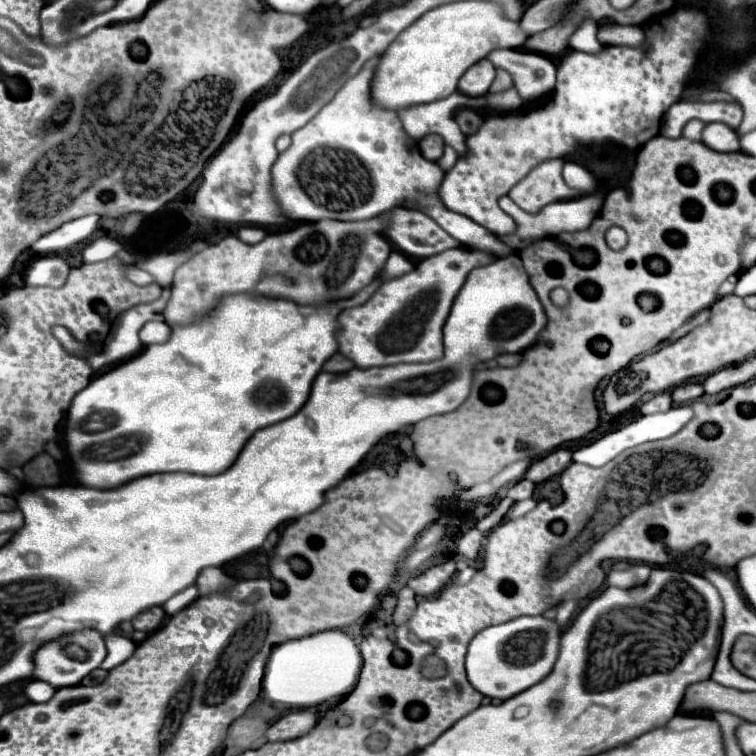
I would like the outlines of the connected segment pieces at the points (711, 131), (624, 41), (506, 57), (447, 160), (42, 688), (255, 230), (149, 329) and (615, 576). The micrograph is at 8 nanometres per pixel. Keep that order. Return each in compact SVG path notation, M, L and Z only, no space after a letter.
M709 123L703 129L703 143L715 151L723 153L733 153L741 149L739 135L735 129L731 129L725 123Z
M605 25L599 29L599 43L601 45L641 45L643 43L643 31L633 25Z
M505 49L491 53L487 59L491 59L495 67L511 73L523 101L533 101L555 87L555 65L539 53Z
M445 145L445 153L443 153L443 157L441 157L437 163L441 165L443 171L447 171L447 169L451 169L451 165L455 165L457 157L459 157L459 155L457 155L449 145Z
M31 681L25 689L25 695L31 703L45 703L55 695L55 689L51 689L51 685L43 685L43 681Z
M241 227L237 231L237 237L243 241L243 243L249 243L249 245L255 245L259 241L265 239L265 231L261 227Z
M151 321L147 325L143 325L141 333L139 333L139 339L143 345L153 345L153 343L163 343L167 341L171 329L167 323L161 323L161 321Z
M633 563L623 571L613 569L607 575L607 583L615 585L615 587L635 587L635 585L643 585L649 579L649 573L651 573L651 565Z

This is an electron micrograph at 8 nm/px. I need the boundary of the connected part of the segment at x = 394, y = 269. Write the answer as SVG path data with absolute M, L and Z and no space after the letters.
M393 251L391 257L387 259L385 275L387 275L387 277L397 277L397 275L409 273L411 269L413 269L413 263L409 261L409 257L405 257L405 255L399 253L399 251Z

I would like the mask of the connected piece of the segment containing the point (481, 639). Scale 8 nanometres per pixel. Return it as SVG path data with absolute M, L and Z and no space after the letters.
M543 615L517 617L513 621L487 627L469 643L465 663L467 679L479 693L489 699L511 699L551 673L559 653L559 639L561 627Z

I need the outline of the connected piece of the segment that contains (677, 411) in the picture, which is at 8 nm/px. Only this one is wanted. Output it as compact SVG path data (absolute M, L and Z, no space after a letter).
M683 405L683 407L671 407L667 413L655 413L651 417L639 417L637 421L613 431L613 433L607 433L605 437L601 437L599 441L587 445L587 447L581 447L573 453L573 461L575 463L583 463L583 465L589 465L589 467L603 467L607 465L609 461L613 461L617 455L621 455L625 449L633 449L641 443L647 443L647 441L659 441L659 439L667 439L667 437L673 437L675 433L679 433L693 417L693 409L689 405Z

